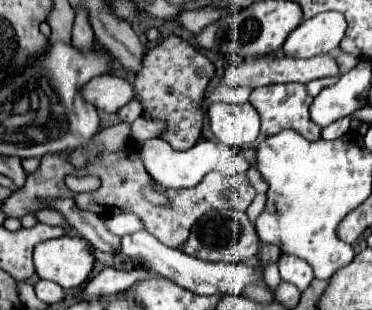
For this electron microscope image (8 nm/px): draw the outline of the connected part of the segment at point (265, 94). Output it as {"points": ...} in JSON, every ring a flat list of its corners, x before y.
{"points":[[285,83,285,85,265,85,259,89,253,89,249,103,257,109,257,113,261,115,261,133,265,137,275,135,283,129,293,129,297,133,301,133,305,139,309,141,317,141,321,139,321,129,319,125,315,125,309,117,309,107,311,107,313,97,307,93,305,85,301,83]]}

